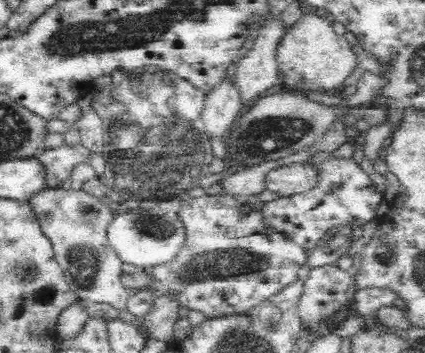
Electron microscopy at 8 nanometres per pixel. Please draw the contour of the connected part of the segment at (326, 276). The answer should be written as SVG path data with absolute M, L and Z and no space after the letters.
M336 264L312 268L298 304L301 325L312 327L324 321L326 317L338 313L346 302L350 284L350 274Z

